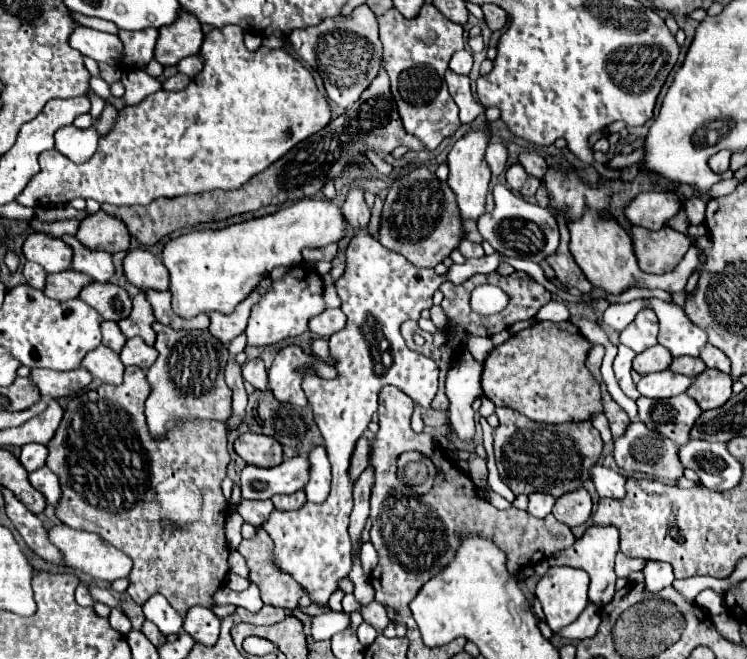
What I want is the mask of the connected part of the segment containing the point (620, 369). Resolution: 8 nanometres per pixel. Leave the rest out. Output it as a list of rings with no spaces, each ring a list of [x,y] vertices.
[[[619,344],[619,354],[615,358],[613,368],[615,368],[615,376],[617,376],[619,386],[625,392],[625,396],[637,400],[641,394],[639,394],[639,390],[635,388],[635,384],[631,380],[631,362],[633,362],[633,358],[635,358],[635,352],[631,348],[627,348],[625,344]]]

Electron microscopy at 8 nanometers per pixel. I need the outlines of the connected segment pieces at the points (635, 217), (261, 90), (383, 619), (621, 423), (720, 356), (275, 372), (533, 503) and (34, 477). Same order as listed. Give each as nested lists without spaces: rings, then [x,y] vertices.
[[[641,192],[625,206],[623,212],[633,226],[659,230],[679,212],[679,204],[681,202],[673,192]]]
[[[223,26],[223,28],[213,28],[207,36],[205,36],[205,42],[201,46],[201,56],[205,60],[205,66],[203,70],[197,74],[197,78],[191,80],[191,84],[181,90],[181,92],[167,92],[167,90],[161,90],[161,92],[155,92],[151,96],[147,96],[143,102],[139,102],[137,106],[127,106],[125,110],[119,110],[119,118],[115,122],[115,128],[99,138],[99,146],[97,146],[97,152],[93,154],[93,158],[89,158],[85,164],[75,164],[71,162],[67,156],[63,156],[59,150],[49,150],[49,152],[43,152],[39,154],[39,164],[41,164],[41,170],[39,174],[35,174],[35,178],[31,178],[31,182],[25,186],[25,194],[21,192],[15,202],[21,204],[21,206],[27,206],[27,208],[39,208],[39,206],[49,206],[49,204],[67,204],[71,202],[73,198],[93,198],[97,200],[99,204],[103,202],[109,202],[109,204],[115,204],[115,206],[133,206],[133,204],[141,204],[141,206],[147,206],[151,204],[153,200],[157,198],[175,198],[175,196],[187,196],[187,194],[201,194],[201,192],[211,192],[211,190],[231,190],[231,188],[239,188],[243,186],[247,180],[251,180],[255,174],[263,172],[265,168],[269,168],[275,160],[279,160],[283,154],[287,154],[297,142],[309,138],[311,134],[323,130],[323,126],[329,124],[331,120],[331,108],[329,108],[329,102],[327,98],[317,90],[315,86],[315,80],[311,76],[311,72],[299,62],[295,60],[287,50],[283,48],[277,48],[277,50],[271,50],[267,46],[261,46],[259,50],[255,52],[249,52],[243,44],[243,30],[239,26]]]
[[[371,602],[367,608],[363,608],[363,616],[365,616],[365,622],[369,622],[369,624],[373,624],[377,628],[377,632],[383,630],[389,624],[387,610],[379,602]]]
[[[601,382],[601,392],[603,392],[603,410],[605,410],[605,416],[609,420],[609,426],[611,426],[611,432],[613,436],[623,436],[627,426],[629,426],[629,416],[627,412],[611,398],[611,394],[607,392],[607,386]]]
[[[707,344],[707,346],[703,348],[701,360],[707,364],[707,368],[717,368],[717,370],[721,370],[721,372],[729,372],[729,366],[731,366],[729,358],[727,358],[719,348],[715,348],[715,346],[711,346],[711,344]]]
[[[287,346],[279,350],[269,368],[269,388],[279,402],[291,402],[295,406],[307,406],[305,392],[301,388],[301,368],[313,364],[313,354],[305,354],[299,346]]]
[[[535,492],[535,494],[529,494],[529,508],[527,512],[535,518],[545,518],[547,514],[551,514],[551,508],[555,504],[555,498],[549,496],[549,494],[543,494],[543,492]]]
[[[43,466],[43,468],[35,470],[35,472],[29,472],[29,482],[31,482],[31,486],[35,490],[39,490],[47,498],[47,502],[51,506],[57,506],[57,502],[61,498],[59,478],[47,466]]]

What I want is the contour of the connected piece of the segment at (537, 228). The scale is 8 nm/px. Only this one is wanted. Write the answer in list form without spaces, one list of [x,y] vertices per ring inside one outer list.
[[[495,184],[493,198],[495,198],[493,212],[481,214],[477,220],[477,226],[483,238],[499,254],[505,254],[511,258],[523,258],[531,262],[543,262],[547,256],[555,254],[559,246],[559,230],[557,230],[557,220],[549,212],[549,208],[529,204],[527,200],[523,200],[503,184]]]

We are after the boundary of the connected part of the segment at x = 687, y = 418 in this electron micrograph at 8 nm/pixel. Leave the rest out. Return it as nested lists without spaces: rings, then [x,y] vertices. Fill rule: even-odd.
[[[679,394],[675,398],[653,400],[639,398],[639,420],[645,422],[647,428],[657,430],[659,434],[675,440],[683,446],[689,440],[689,430],[701,414],[701,408],[689,394]]]

